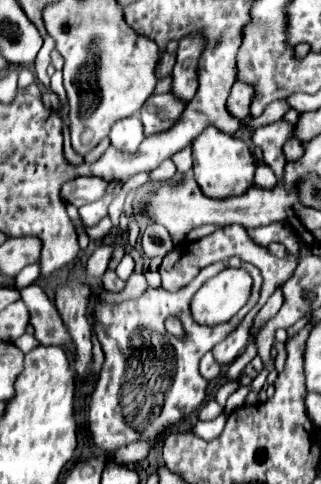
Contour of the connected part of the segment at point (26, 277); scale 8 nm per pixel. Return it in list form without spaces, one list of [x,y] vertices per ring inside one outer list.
[[[34,262],[34,264],[26,266],[26,268],[16,276],[16,286],[18,286],[18,288],[30,286],[38,276],[40,276],[40,264],[38,264],[38,262]]]

